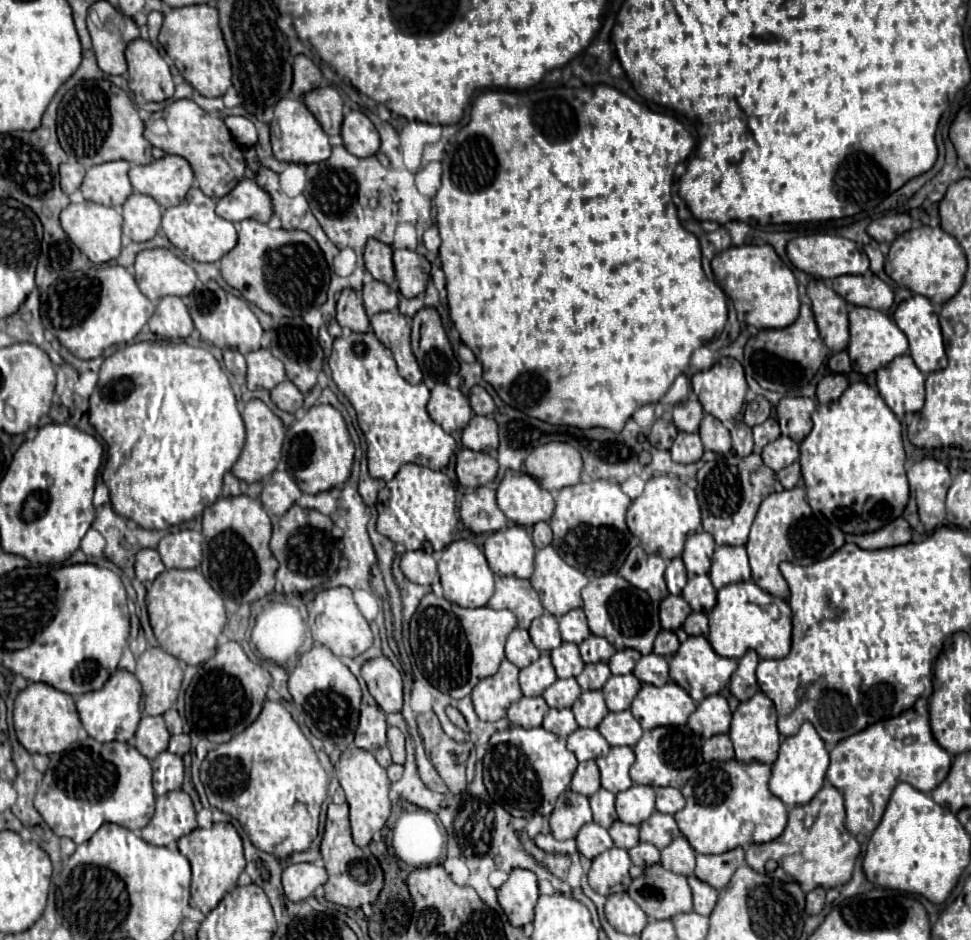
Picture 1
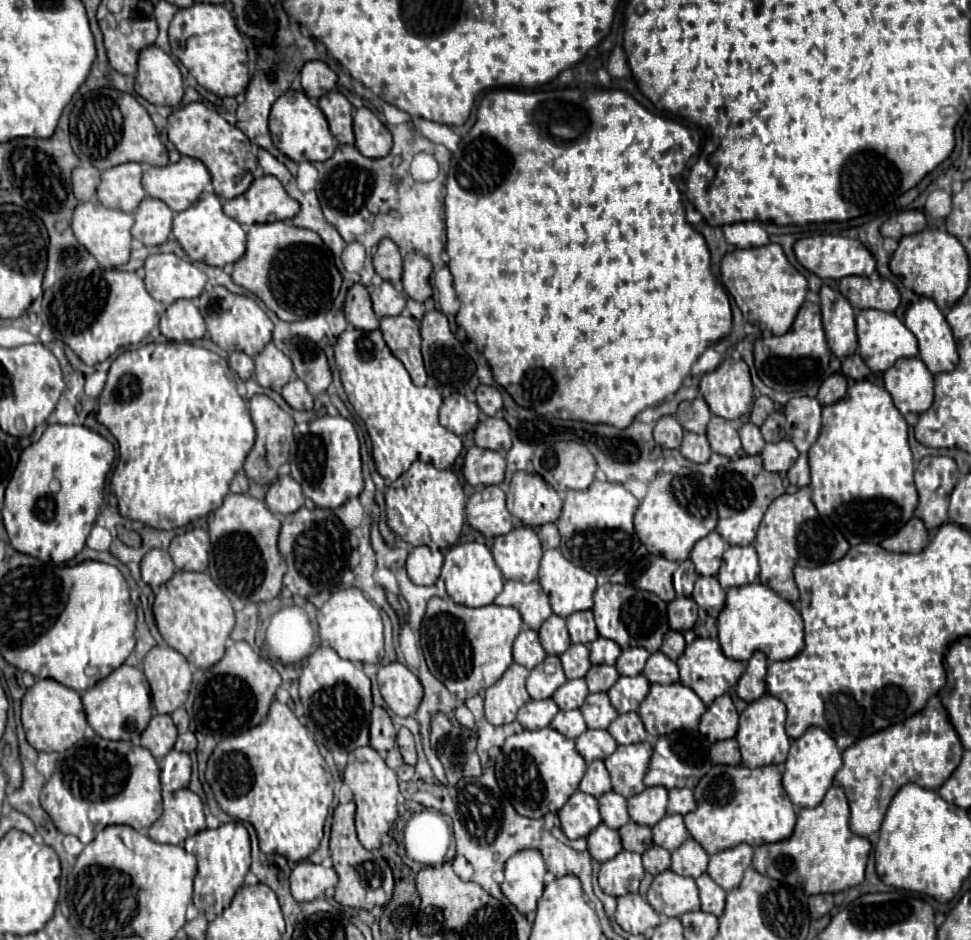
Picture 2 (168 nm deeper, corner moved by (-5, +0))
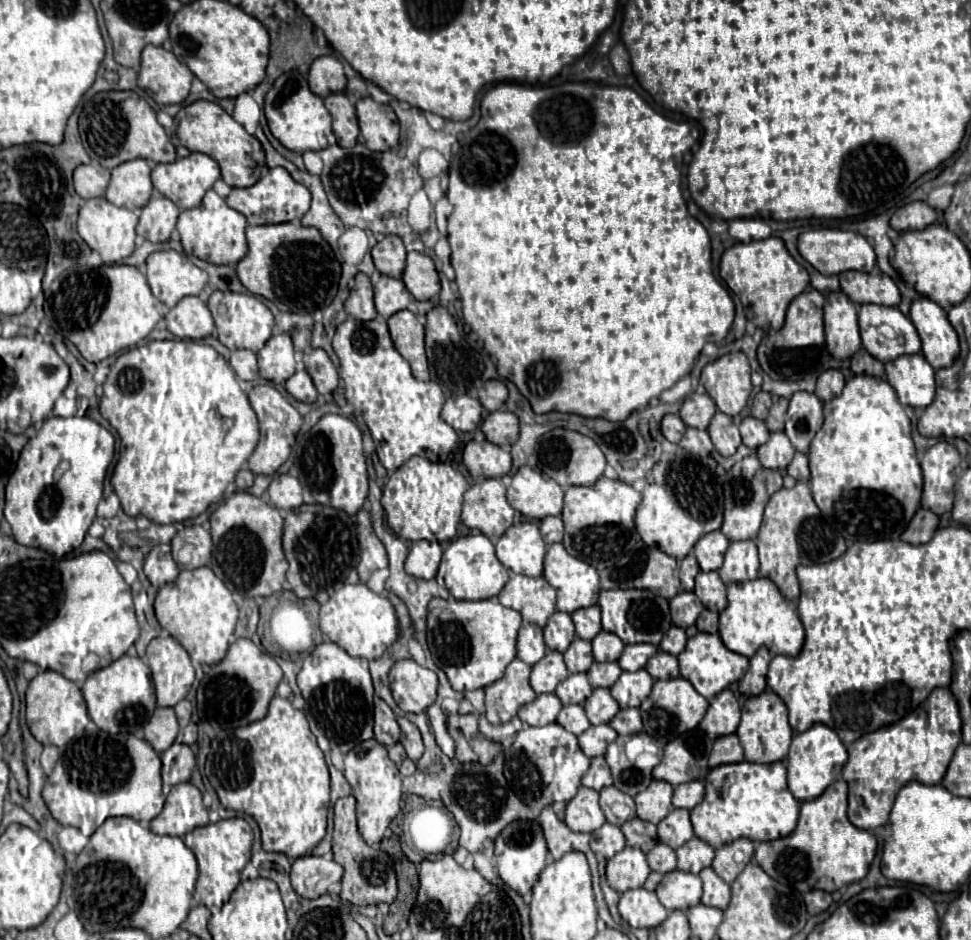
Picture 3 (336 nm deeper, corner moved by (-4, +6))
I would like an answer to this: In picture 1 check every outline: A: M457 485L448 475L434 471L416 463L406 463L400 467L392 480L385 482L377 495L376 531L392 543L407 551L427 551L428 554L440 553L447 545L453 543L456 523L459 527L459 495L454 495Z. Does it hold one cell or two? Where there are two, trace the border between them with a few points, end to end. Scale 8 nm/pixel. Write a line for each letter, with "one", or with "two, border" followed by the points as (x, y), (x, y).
A: one

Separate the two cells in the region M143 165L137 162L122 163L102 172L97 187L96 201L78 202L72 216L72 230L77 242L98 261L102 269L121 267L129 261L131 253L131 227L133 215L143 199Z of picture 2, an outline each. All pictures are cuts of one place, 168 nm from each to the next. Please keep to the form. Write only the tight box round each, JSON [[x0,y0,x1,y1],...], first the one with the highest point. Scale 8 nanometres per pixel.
[[96,162,143,213],[72,200,133,269]]

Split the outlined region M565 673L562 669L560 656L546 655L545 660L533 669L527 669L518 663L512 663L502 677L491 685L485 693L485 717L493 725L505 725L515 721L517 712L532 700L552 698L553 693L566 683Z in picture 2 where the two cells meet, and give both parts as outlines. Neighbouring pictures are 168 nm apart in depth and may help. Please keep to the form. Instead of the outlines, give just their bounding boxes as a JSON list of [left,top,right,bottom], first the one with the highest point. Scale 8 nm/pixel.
[[526,655,567,700],[485,663,532,725]]

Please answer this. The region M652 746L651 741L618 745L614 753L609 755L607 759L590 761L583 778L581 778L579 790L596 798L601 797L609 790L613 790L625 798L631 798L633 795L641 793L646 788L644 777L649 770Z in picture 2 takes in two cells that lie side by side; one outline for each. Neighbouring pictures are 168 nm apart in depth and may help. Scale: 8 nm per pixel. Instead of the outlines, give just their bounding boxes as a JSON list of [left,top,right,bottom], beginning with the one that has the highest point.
[[604,741,652,798],[579,760,612,798]]

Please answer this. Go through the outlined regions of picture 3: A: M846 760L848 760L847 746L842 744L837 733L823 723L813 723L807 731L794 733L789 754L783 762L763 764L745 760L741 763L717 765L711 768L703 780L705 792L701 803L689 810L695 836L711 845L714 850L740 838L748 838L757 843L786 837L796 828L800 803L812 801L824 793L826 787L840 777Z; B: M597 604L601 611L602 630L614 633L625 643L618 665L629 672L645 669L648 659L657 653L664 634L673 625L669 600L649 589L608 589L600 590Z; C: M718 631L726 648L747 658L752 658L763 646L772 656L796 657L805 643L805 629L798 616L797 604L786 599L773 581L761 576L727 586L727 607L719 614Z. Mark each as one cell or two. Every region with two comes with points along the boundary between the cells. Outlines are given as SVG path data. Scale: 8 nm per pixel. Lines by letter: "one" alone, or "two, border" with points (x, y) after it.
A: two, border (784, 761), (787, 789), (800, 802)
B: two, border (625, 644), (646, 642), (658, 646)
C: one

